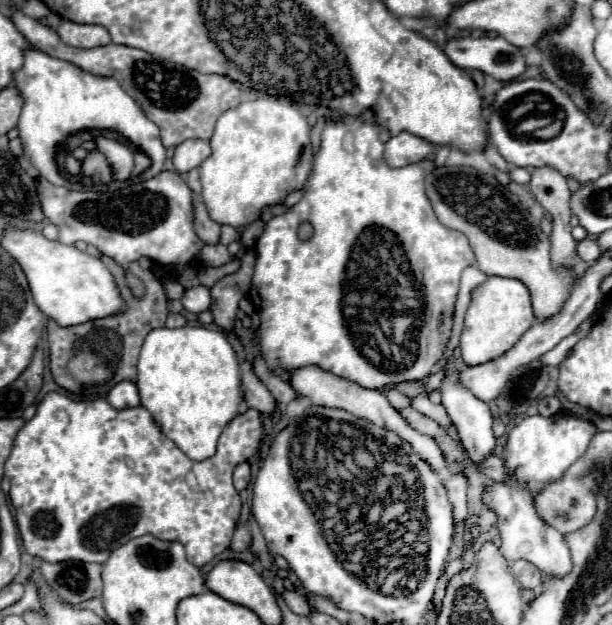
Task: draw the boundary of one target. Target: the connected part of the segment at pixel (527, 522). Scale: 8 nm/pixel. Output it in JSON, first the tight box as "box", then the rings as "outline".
{"box":[484,414,596,580],"outline":[[[554,414],[554,416],[528,416],[516,424],[506,438],[506,468],[512,472],[510,482],[498,482],[484,490],[484,504],[496,512],[498,528],[502,538],[502,554],[506,560],[528,560],[546,580],[560,580],[572,572],[570,548],[562,534],[552,526],[546,526],[534,510],[534,494],[550,480],[562,476],[562,472],[576,462],[588,448],[596,426],[590,420],[574,418],[572,414]]]}

